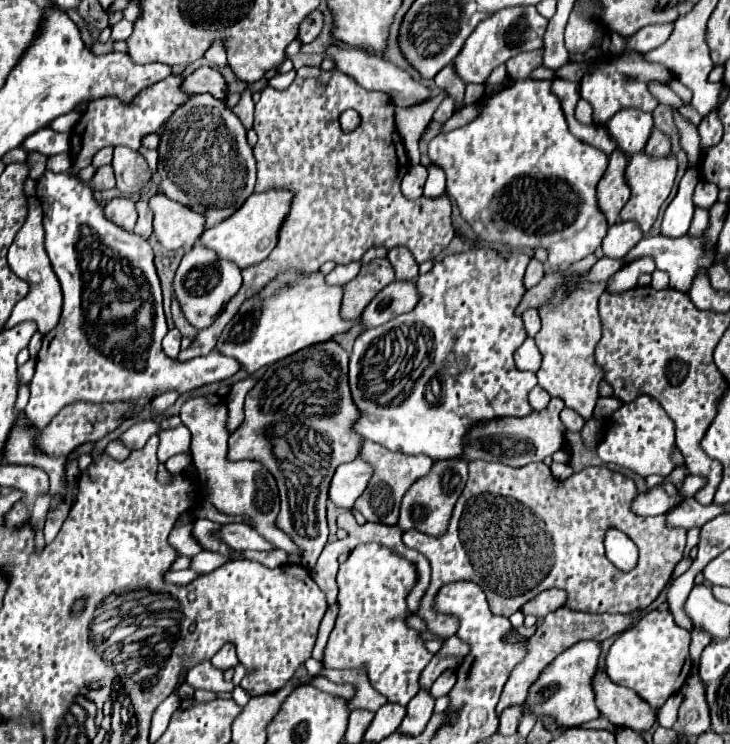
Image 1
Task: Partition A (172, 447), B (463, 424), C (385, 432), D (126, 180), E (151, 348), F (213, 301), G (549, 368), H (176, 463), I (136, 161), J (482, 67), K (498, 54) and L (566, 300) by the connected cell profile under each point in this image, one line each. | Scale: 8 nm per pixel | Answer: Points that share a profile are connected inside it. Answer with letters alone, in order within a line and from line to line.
A
B C
D I
E
F
G L
H
J K

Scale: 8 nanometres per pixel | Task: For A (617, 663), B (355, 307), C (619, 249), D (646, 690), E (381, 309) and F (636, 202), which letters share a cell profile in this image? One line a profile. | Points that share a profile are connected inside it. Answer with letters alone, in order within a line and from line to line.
A D
B
C
E
F

